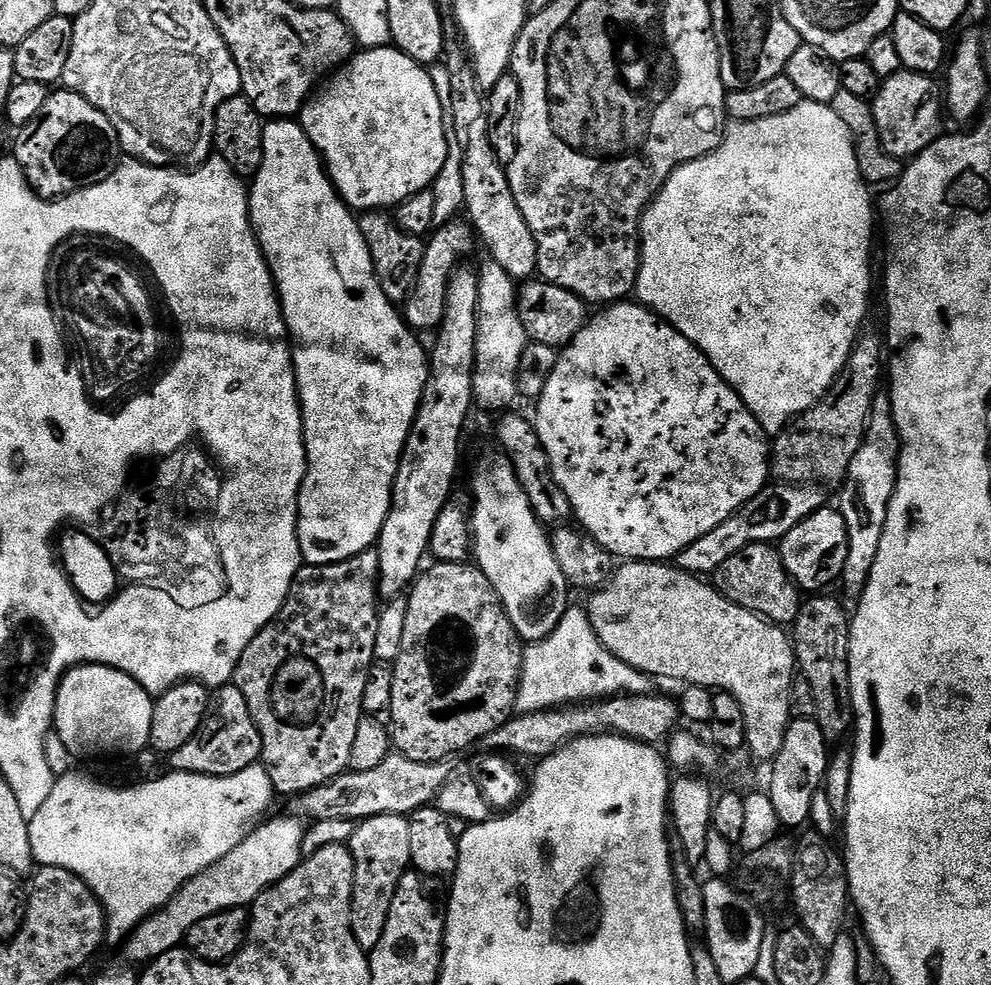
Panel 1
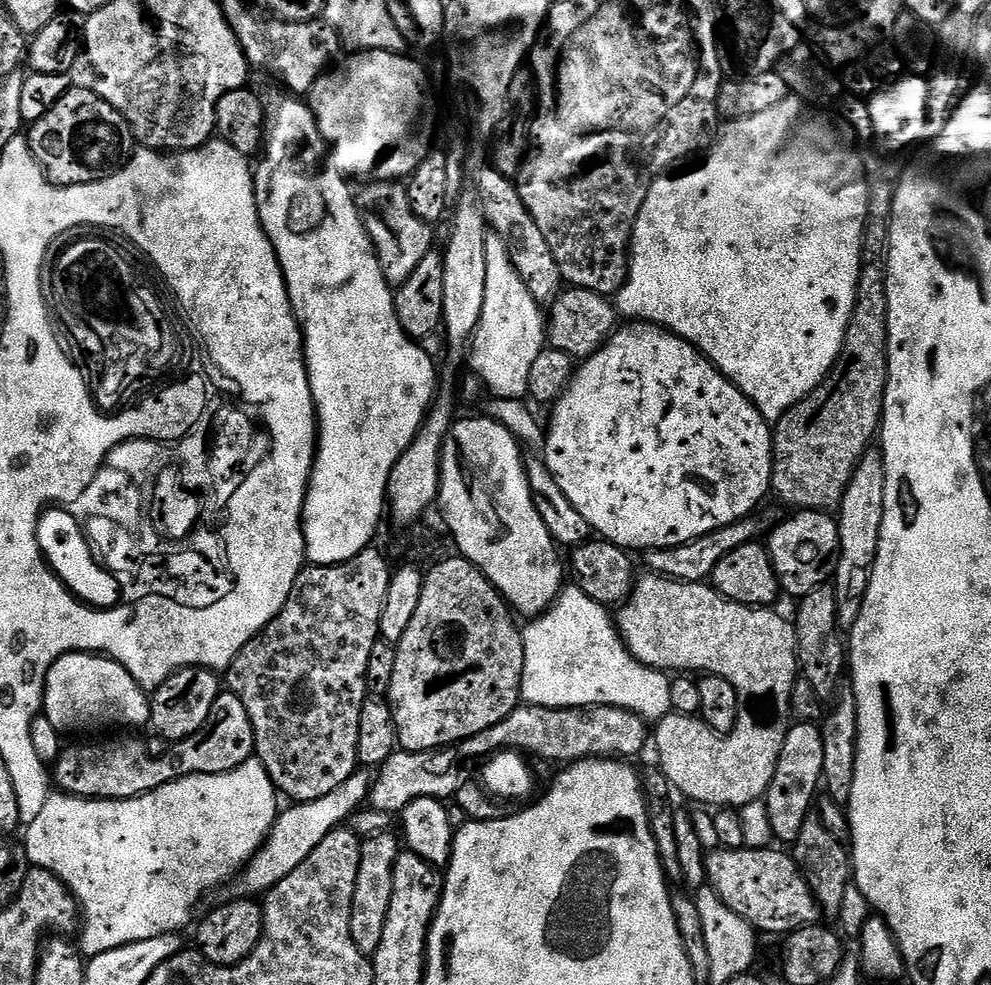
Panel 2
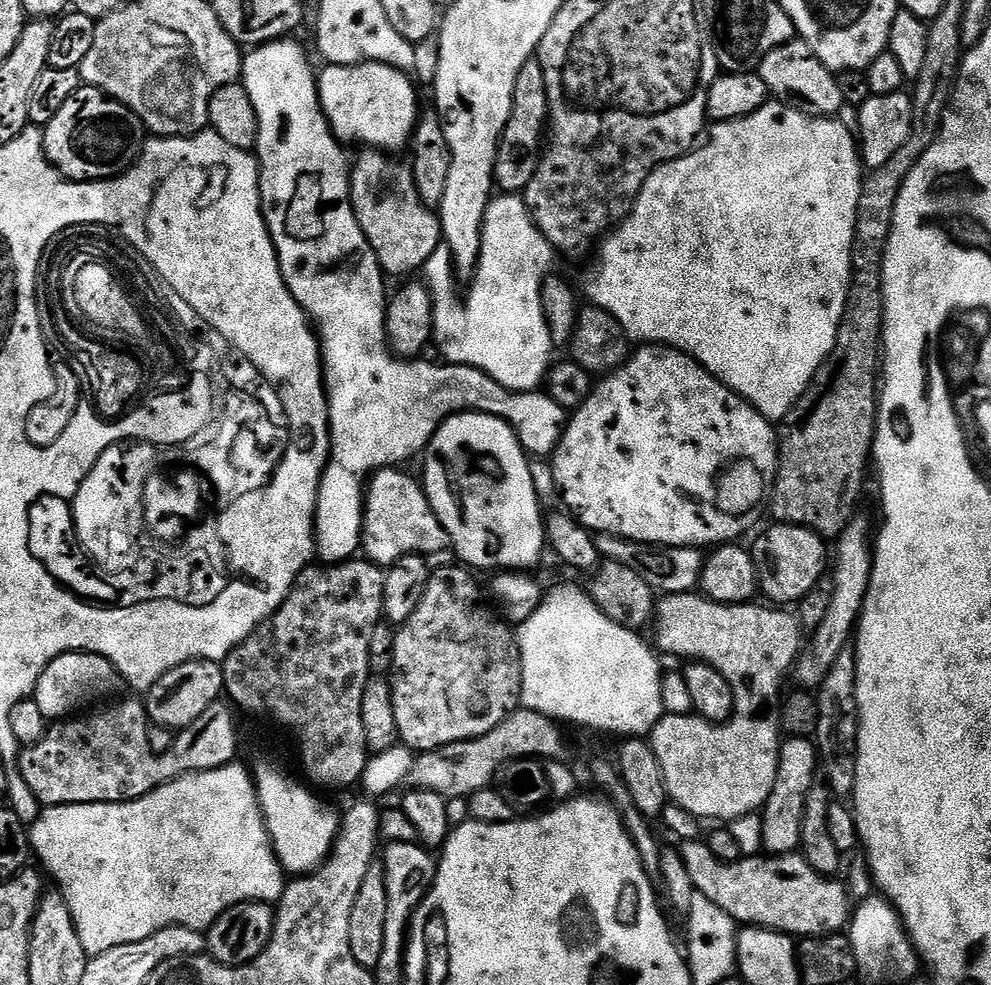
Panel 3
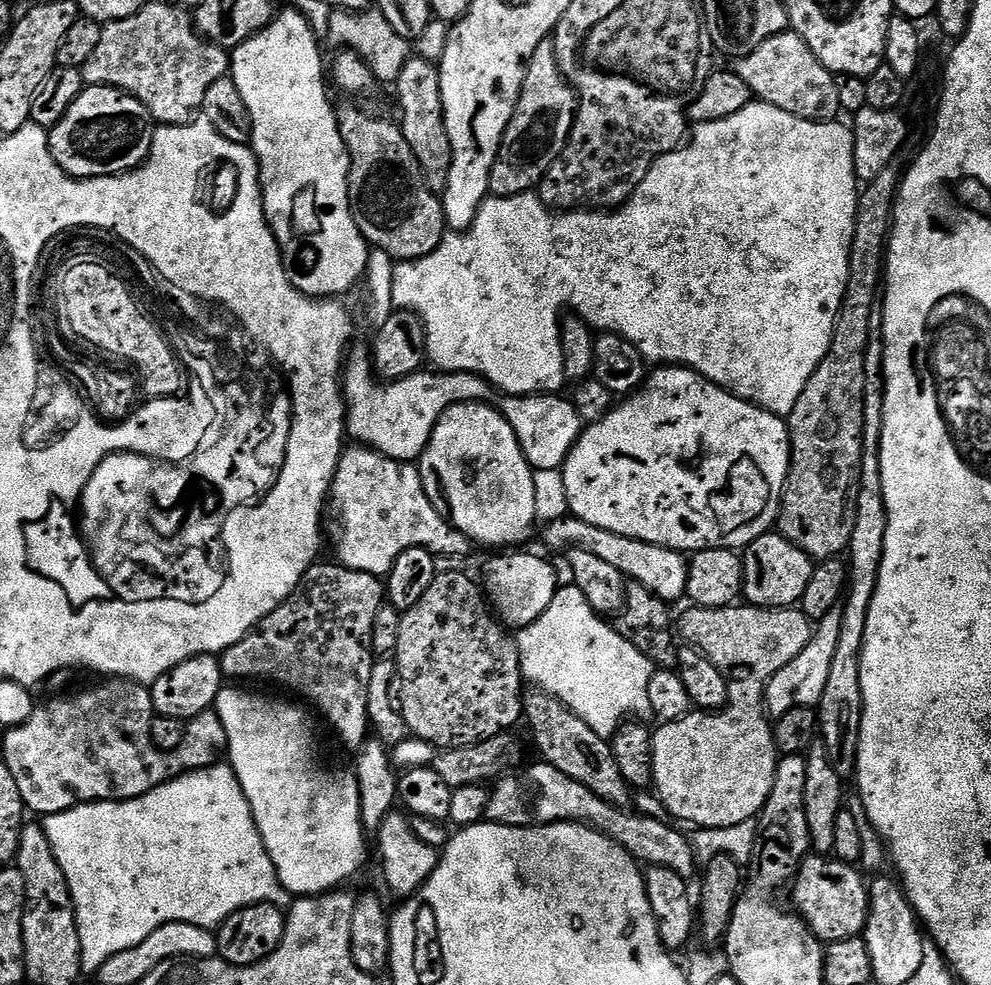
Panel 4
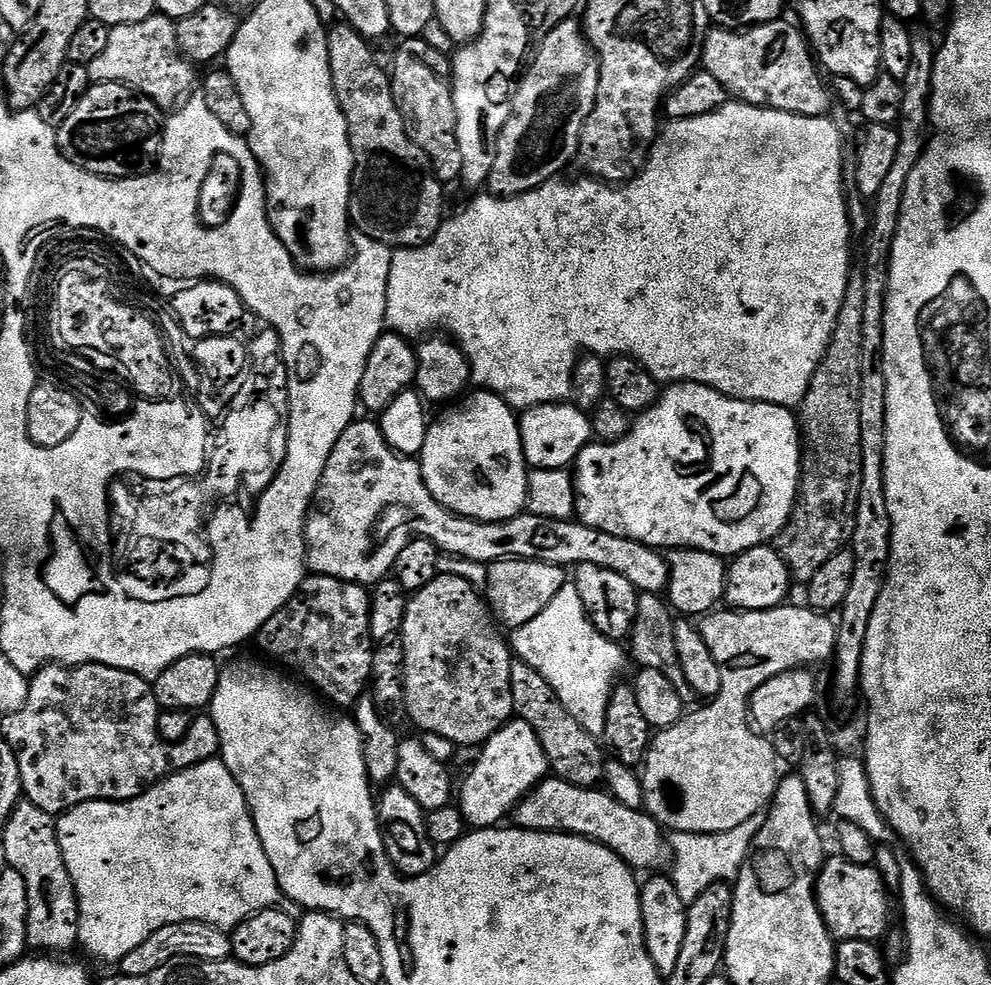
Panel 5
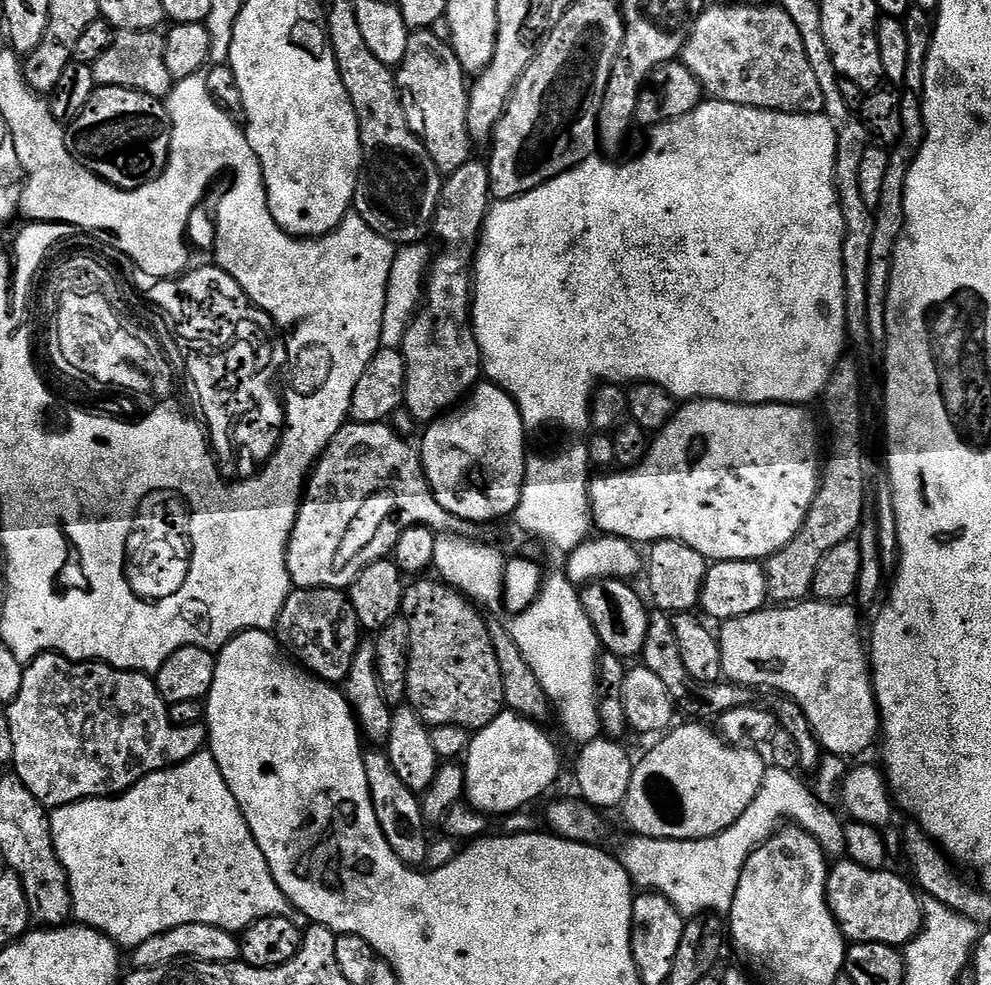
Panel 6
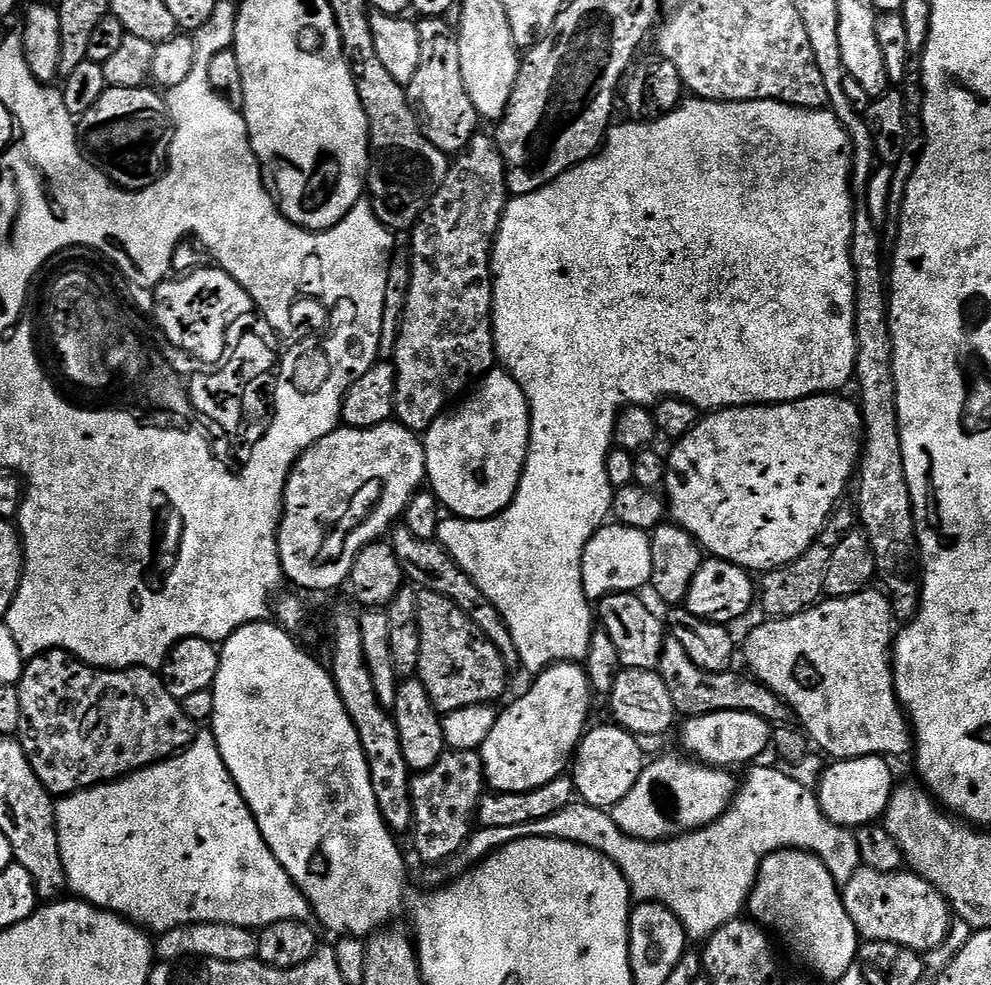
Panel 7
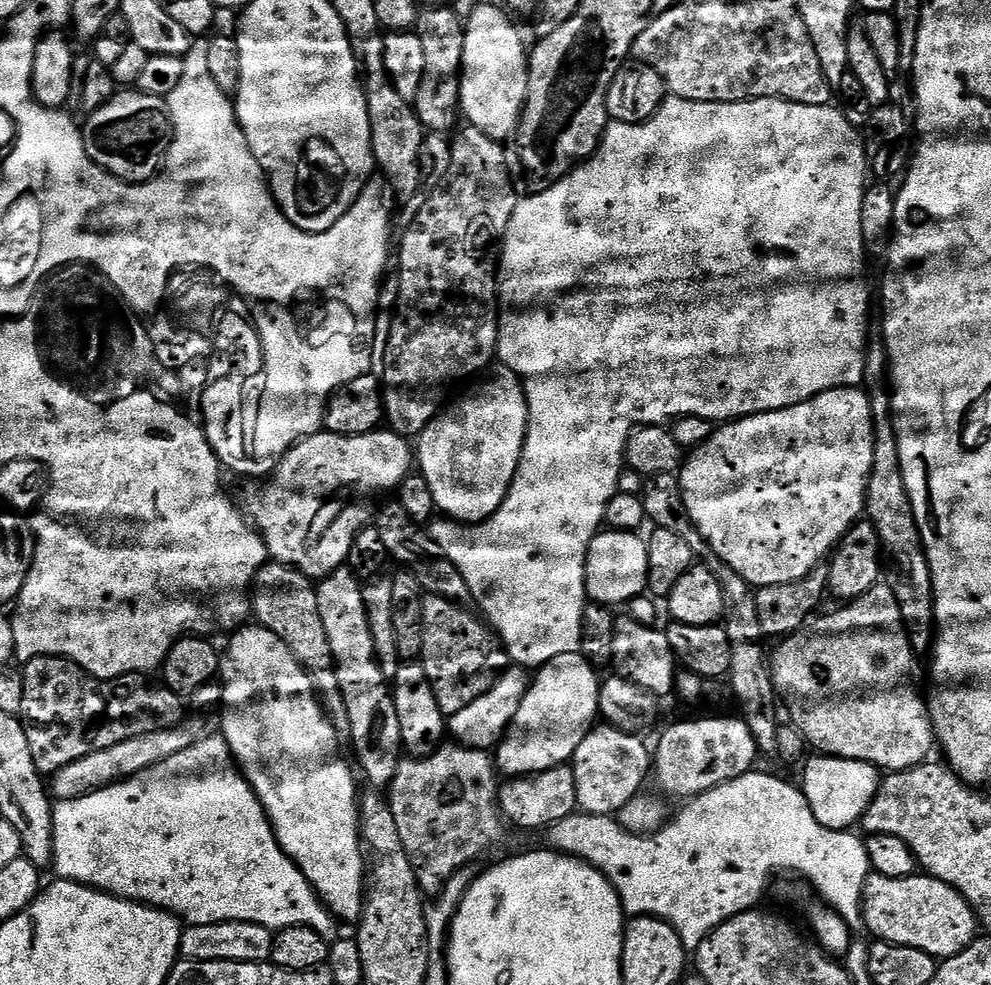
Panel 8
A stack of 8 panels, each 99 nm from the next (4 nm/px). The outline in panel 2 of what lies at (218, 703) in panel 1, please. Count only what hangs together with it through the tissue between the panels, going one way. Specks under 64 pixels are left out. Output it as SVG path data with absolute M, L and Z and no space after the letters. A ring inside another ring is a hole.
M224 690L221 691L220 696L214 702L214 706L210 706L210 715L207 716L206 722L202 722L202 730L198 730L194 734L190 734L185 740L181 740L179 742L173 743L166 750L166 754L162 754L162 758L158 758L157 760L151 760L150 757L146 754L146 750L144 749L144 740L138 738L135 740L135 735L132 734L120 734L124 736L120 736L117 740L104 740L101 744L76 744L73 748L65 747L63 751L61 751L60 756L56 759L56 763L54 765L54 784L56 784L61 793L67 794L69 796L78 796L82 800L129 800L130 798L134 798L135 796L145 796L148 792L153 792L154 790L158 790L162 786L166 786L170 782L174 782L175 780L180 780L183 776L205 776L206 774L222 774L223 772L229 772L230 770L234 770L238 766L242 766L242 762L246 762L247 760L253 759L255 750L256 750L256 739L254 738L254 726L250 722L250 714L246 714L246 706L242 706L242 702L238 702L238 698L234 693Z

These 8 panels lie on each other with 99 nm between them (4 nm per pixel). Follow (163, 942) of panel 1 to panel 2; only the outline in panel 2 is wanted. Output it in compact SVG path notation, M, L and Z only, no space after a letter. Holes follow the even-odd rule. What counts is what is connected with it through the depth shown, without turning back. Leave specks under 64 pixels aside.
M358 770L350 778L346 778L346 782L342 782L342 786L338 786L338 790L330 790L330 794L326 794L326 798L318 798L308 804L296 802L288 806L292 808L286 809L285 812L283 809L277 815L272 831L264 840L264 844L244 865L242 875L238 880L241 890L244 891L241 893L248 898L255 897L257 895L255 892L266 894L275 884L282 882L282 878L286 878L286 874L290 874L298 866L302 866L304 859L335 828L341 827L348 817L365 807L372 790L373 779L371 771Z

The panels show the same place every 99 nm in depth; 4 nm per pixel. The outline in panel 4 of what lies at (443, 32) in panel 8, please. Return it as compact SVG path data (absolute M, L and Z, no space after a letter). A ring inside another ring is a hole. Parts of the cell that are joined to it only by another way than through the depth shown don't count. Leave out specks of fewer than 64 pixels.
M412 54L398 74L394 89L400 99L398 123L402 134L406 142L410 142L410 150L414 150L414 158L418 158L418 166L422 166L428 184L433 190L443 189L448 182L452 165L452 147L450 134L446 134L446 118L442 110L442 78L439 67L433 61L431 64L424 56Z

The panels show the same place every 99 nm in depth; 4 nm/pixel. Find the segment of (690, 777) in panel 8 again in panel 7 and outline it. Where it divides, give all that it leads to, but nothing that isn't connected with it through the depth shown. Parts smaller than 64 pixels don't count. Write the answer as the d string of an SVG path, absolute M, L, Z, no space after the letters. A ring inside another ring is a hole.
M715 712L705 716L693 716L685 719L684 748L691 759L725 770L735 769L735 764L751 765L765 751L769 751L773 725L769 721L755 716L753 712Z

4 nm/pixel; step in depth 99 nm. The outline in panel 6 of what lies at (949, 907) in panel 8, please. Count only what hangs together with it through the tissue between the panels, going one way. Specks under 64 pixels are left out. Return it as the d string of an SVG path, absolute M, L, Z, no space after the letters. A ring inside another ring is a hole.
M847 858L831 865L828 874L828 905L832 917L844 931L845 941L907 946L923 928L924 910L917 889L888 871L866 870Z

